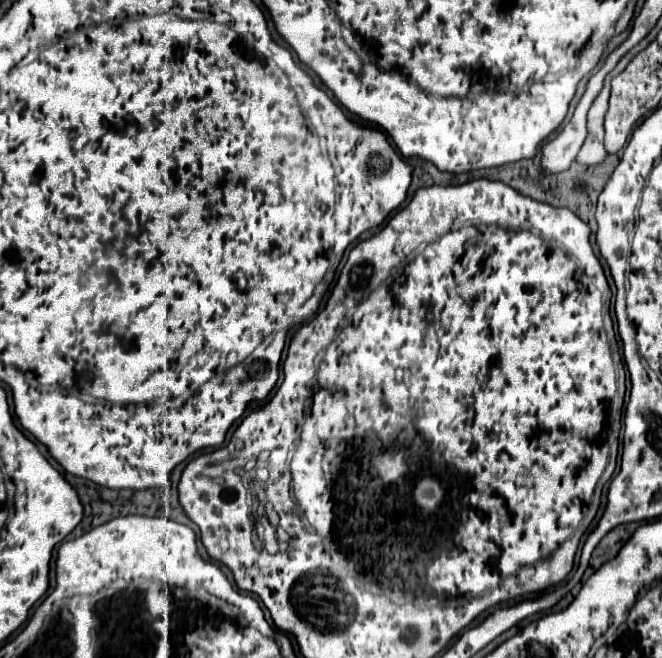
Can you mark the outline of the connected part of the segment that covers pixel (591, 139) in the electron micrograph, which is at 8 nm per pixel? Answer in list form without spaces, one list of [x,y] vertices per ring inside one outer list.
[[[612,73],[606,75],[604,79],[604,87],[600,89],[598,97],[594,99],[590,111],[588,111],[588,135],[586,141],[582,145],[582,149],[576,155],[576,163],[582,165],[598,165],[606,159],[606,151],[604,151],[604,113],[608,109],[608,97],[610,97],[610,81],[612,81]]]

